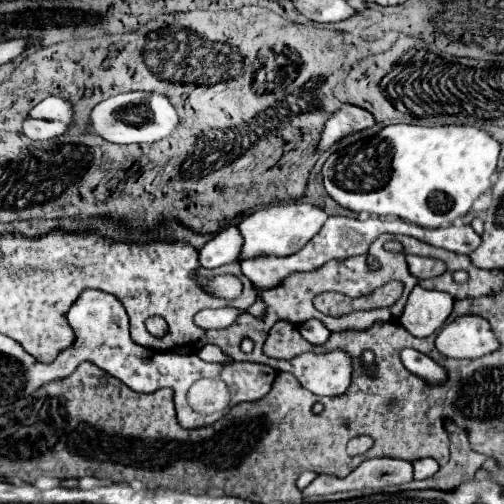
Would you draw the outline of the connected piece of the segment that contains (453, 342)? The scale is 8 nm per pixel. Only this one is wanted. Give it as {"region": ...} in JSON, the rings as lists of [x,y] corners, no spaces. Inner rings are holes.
{"region":[[[468,314],[456,318],[440,330],[436,348],[448,358],[480,358],[498,350],[500,342],[486,318]]]}

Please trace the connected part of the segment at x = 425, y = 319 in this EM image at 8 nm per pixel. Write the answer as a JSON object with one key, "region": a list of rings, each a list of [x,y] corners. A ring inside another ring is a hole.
{"region":[[[416,286],[406,302],[406,308],[402,310],[402,316],[398,318],[400,326],[404,326],[412,336],[426,338],[434,334],[446,318],[452,312],[454,298],[448,292],[440,290],[424,290]]]}

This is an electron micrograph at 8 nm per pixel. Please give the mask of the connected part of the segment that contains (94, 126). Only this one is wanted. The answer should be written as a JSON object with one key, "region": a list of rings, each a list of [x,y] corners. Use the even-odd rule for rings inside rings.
{"region":[[[124,92],[102,100],[92,110],[86,134],[100,136],[112,144],[152,144],[170,136],[178,122],[178,112],[166,96],[150,92]]]}

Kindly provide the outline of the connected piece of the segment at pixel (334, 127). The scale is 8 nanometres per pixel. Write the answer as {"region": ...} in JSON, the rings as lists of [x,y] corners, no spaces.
{"region":[[[344,104],[342,110],[332,114],[332,118],[326,122],[326,126],[324,126],[322,134],[320,134],[316,150],[324,152],[332,144],[336,144],[340,138],[344,138],[348,134],[356,134],[360,130],[366,130],[366,128],[370,128],[374,124],[376,122],[370,116],[370,112],[364,112],[362,108],[352,106],[352,104]]]}

